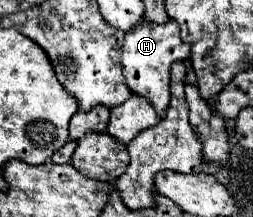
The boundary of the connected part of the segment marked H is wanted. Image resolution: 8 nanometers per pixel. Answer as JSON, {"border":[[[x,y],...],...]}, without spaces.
{"border":[[[171,20],[169,24],[145,24],[145,22],[141,22],[129,34],[125,34],[121,64],[123,64],[127,86],[133,94],[149,100],[159,118],[165,116],[165,110],[167,110],[169,98],[171,98],[171,92],[169,92],[171,64],[185,62],[189,58],[189,52],[191,52],[191,48],[189,48],[189,44],[185,44],[181,40],[175,20]]]}

